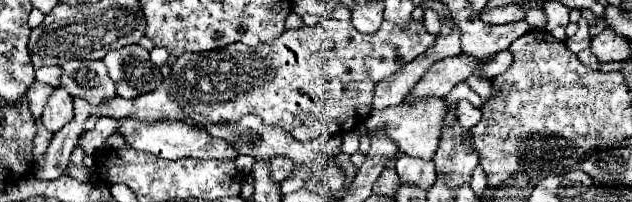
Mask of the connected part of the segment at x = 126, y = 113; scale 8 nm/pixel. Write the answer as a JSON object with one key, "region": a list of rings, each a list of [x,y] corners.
{"region":[[[323,20],[317,26],[301,26],[299,30],[285,30],[279,38],[257,44],[257,46],[235,42],[219,50],[183,54],[175,60],[175,76],[165,78],[155,92],[143,94],[133,100],[115,96],[111,102],[105,102],[99,108],[87,104],[85,100],[75,98],[75,118],[65,128],[55,132],[51,146],[47,148],[47,158],[35,170],[35,178],[57,180],[65,172],[69,164],[69,156],[77,144],[77,138],[83,132],[83,122],[89,114],[99,114],[99,116],[109,116],[109,118],[137,118],[137,120],[191,118],[199,124],[237,122],[245,114],[257,114],[263,118],[265,124],[275,124],[287,130],[289,134],[293,134],[297,140],[345,134],[357,128],[359,124],[363,124],[363,120],[367,120],[367,116],[371,114],[371,98],[373,98],[375,86],[381,80],[393,76],[405,64],[413,62],[417,56],[425,54],[435,44],[435,40],[437,36],[429,34],[419,20],[411,20],[411,24],[405,28],[395,26],[385,20],[381,28],[373,34],[363,34],[355,30],[351,22]]]}

